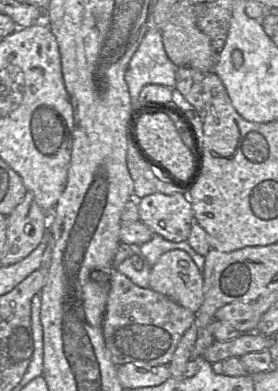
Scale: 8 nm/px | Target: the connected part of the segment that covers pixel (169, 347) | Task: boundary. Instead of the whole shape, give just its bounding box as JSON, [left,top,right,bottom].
[102,268,195,366]

